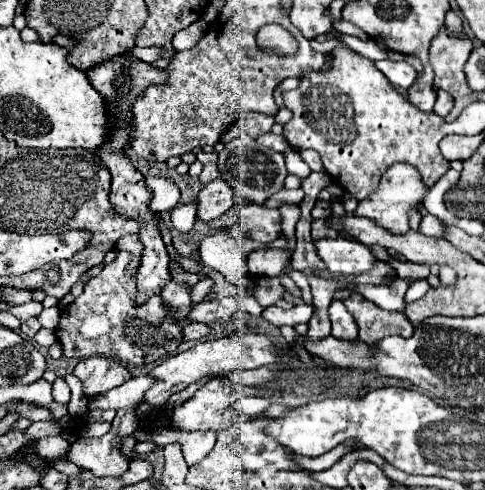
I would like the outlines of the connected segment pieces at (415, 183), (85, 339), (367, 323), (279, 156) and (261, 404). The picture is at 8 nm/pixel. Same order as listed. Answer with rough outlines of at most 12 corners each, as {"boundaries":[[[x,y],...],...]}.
{"boundaries":[[[413,165],[385,171],[355,215],[391,233],[409,231],[409,211],[429,187]],[[131,253],[61,311],[65,357],[145,365],[183,325],[153,295],[137,305]],[[353,293],[343,301],[359,339],[411,337],[403,311],[387,311]],[[245,147],[219,153],[219,171],[235,197],[257,201],[283,189],[285,157]],[[241,397],[235,409],[243,415],[263,413],[269,397]]]}

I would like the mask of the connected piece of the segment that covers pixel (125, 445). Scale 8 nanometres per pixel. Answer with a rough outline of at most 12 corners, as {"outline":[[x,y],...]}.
{"outline":[[131,435],[121,439],[121,455],[135,457],[135,445],[139,441]]}

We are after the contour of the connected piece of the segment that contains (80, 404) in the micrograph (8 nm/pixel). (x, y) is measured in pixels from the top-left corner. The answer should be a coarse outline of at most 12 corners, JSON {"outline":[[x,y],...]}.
{"outline":[[66,375],[71,390],[68,414],[79,417],[88,410],[82,383]]}

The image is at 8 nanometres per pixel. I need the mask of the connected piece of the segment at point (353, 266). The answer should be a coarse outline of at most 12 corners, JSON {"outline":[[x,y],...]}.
{"outline":[[343,237],[321,239],[317,255],[333,275],[353,277],[377,263],[371,249]]}

